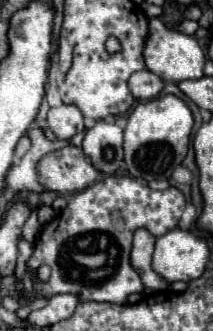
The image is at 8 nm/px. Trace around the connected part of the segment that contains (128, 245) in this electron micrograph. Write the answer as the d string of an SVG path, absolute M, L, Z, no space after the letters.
M118 175L96 181L72 195L68 207L40 231L28 269L32 271L46 263L52 275L48 283L34 283L34 289L44 297L74 293L80 301L124 303L128 295L144 289L140 275L130 263L134 231L146 227L156 238L166 234L178 225L184 205L186 199L176 187L154 191L134 177Z

